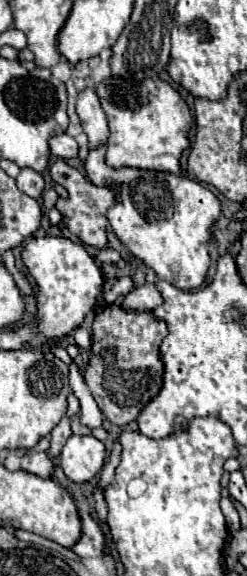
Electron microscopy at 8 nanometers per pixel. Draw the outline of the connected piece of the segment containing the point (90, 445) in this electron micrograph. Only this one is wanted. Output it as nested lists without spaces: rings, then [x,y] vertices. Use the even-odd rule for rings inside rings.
[[[70,435],[62,447],[60,465],[68,479],[84,483],[94,479],[106,459],[106,447],[94,435]]]

